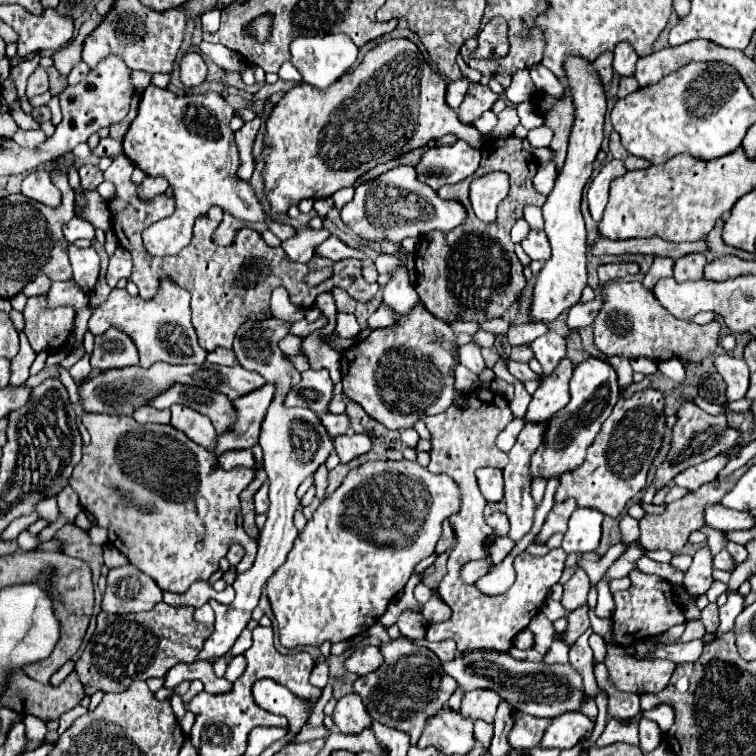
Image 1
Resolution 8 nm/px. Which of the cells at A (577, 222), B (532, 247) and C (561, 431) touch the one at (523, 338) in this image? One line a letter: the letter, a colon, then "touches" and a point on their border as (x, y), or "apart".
A: touches (540, 321)
B: apart
C: apart

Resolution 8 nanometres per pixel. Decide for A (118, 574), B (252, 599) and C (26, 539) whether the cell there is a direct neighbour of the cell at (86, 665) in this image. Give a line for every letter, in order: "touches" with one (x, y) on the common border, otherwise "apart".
A: touches (131, 612)
B: touches (204, 641)
C: apart

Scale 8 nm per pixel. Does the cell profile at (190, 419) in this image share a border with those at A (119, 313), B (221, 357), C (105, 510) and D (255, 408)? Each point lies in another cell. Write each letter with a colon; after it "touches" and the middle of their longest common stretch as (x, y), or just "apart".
A: apart
B: apart
C: touches (191, 438)
D: touches (217, 444)

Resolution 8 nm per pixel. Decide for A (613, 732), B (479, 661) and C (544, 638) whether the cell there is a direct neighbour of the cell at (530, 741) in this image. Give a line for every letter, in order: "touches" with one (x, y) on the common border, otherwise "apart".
A: apart
B: touches (534, 715)
C: apart

